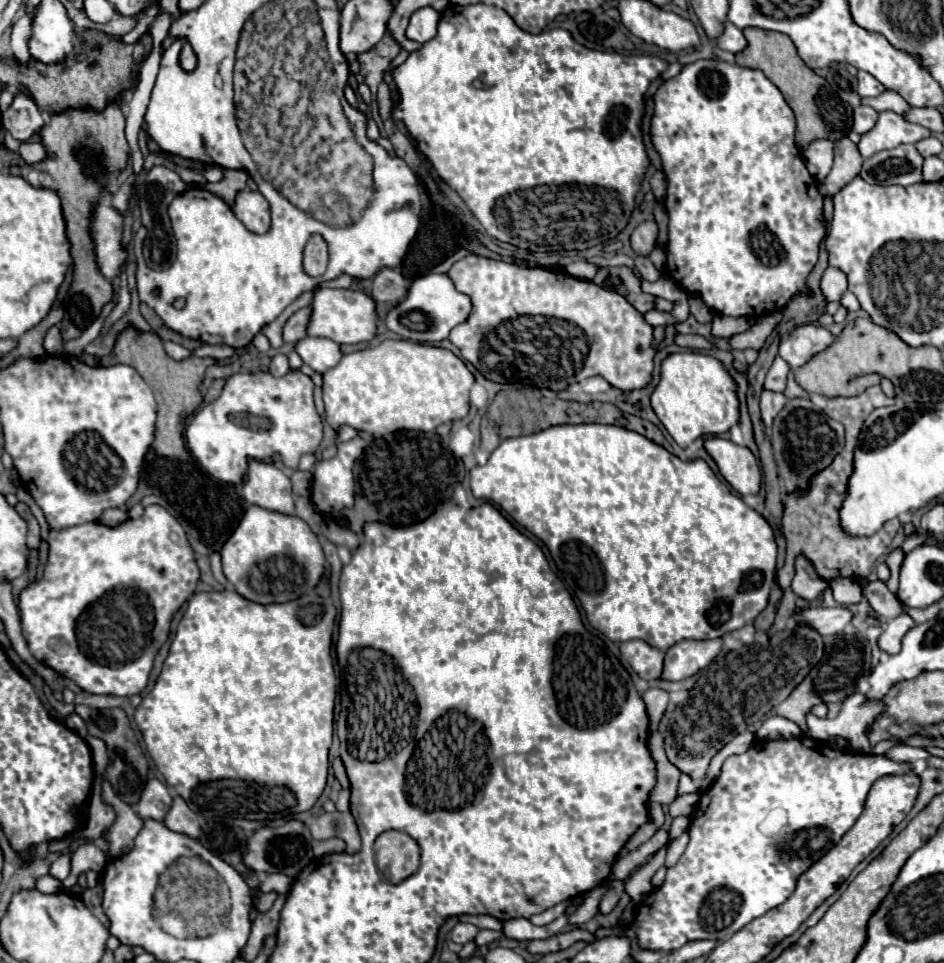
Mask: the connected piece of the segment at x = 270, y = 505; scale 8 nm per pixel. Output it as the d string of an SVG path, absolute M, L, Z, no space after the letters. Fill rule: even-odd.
M250 461L242 493L250 505L258 505L284 515L294 515L292 483L272 463Z

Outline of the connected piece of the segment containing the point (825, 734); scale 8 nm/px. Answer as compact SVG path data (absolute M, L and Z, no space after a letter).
M854 693L842 703L842 711L836 719L820 719L808 713L808 737L822 741L830 737L844 737L850 741L854 751L862 751L864 729L878 719L885 709L881 701L868 701L862 693Z

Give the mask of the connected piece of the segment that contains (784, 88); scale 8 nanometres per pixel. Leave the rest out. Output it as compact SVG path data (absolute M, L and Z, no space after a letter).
M744 29L748 47L736 55L736 63L748 69L760 69L784 95L786 103L796 115L796 143L810 145L816 139L838 141L852 131L852 107L846 105L812 69L800 61L792 39L784 33L764 29Z

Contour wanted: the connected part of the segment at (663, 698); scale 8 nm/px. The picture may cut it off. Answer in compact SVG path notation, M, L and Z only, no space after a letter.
M648 689L648 691L642 695L642 699L644 699L646 709L648 709L650 729L656 731L656 729L658 729L658 723L660 723L660 717L664 715L666 705L668 705L668 693L666 693L664 689Z

